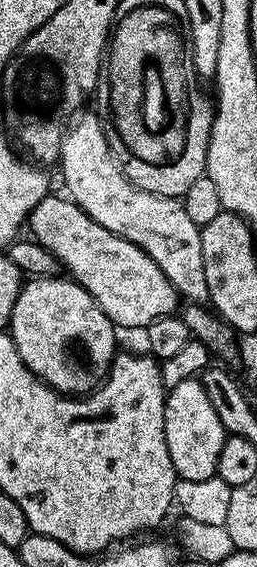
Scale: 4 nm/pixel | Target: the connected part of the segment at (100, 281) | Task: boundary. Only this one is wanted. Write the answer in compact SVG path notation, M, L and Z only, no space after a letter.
M51 193L34 207L29 220L30 234L36 243L53 253L60 268L74 282L80 283L91 294L95 304L111 318L116 328L146 329L154 319L175 315L181 296L169 277L157 269L157 261L137 245L97 225L97 221L93 221L93 217L86 215L70 198L62 198Z

